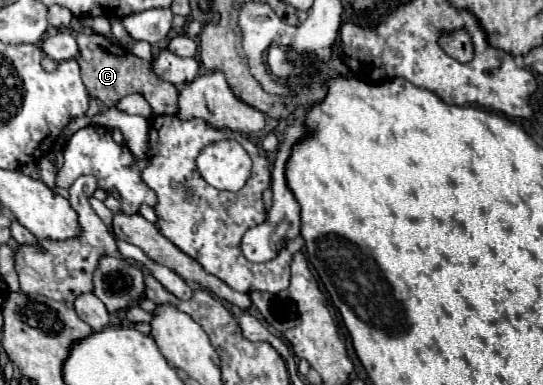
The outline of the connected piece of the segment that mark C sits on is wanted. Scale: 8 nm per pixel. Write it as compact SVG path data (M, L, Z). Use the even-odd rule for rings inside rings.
M96 33L78 35L78 47L80 47L80 55L78 55L76 61L80 65L82 81L88 89L88 93L90 93L90 99L98 99L102 103L102 107L110 107L110 103L116 105L126 95L140 93L150 103L154 115L174 115L178 111L178 105L176 105L178 91L176 91L176 87L172 83L166 83L166 81L158 79L152 73L152 69L148 67L148 61L124 51L122 47L112 43L108 37L96 35ZM106 47L110 47L110 49L116 47L116 53L108 51Z

